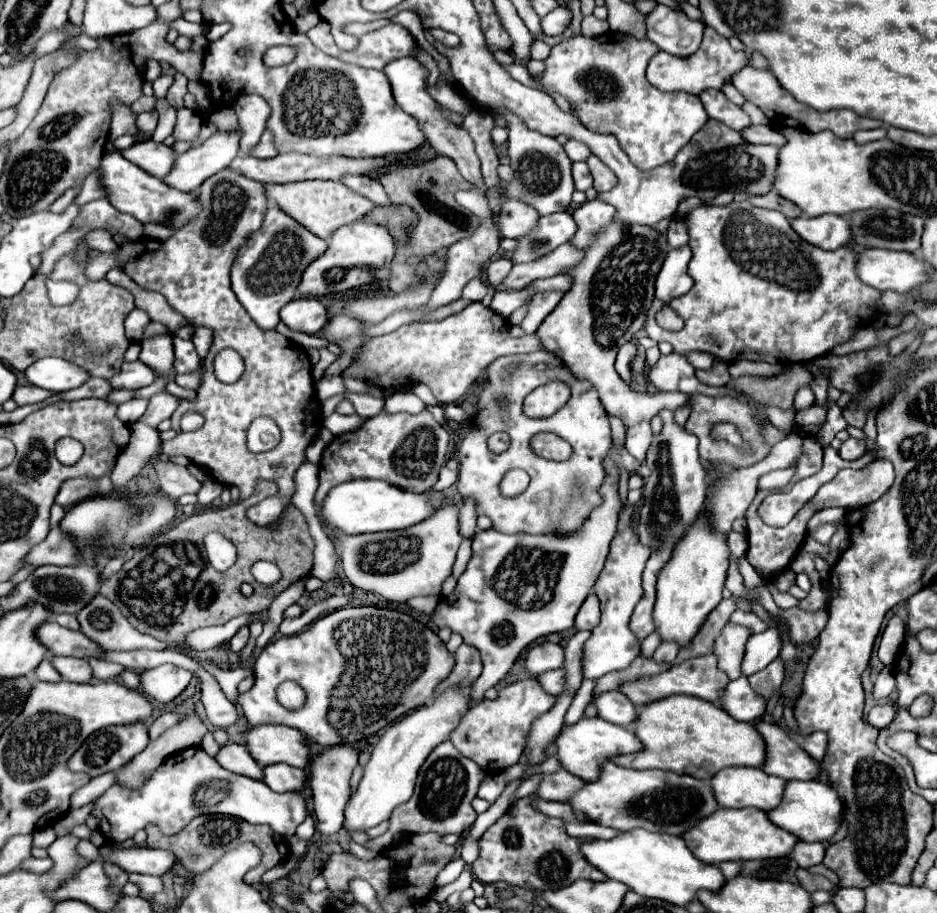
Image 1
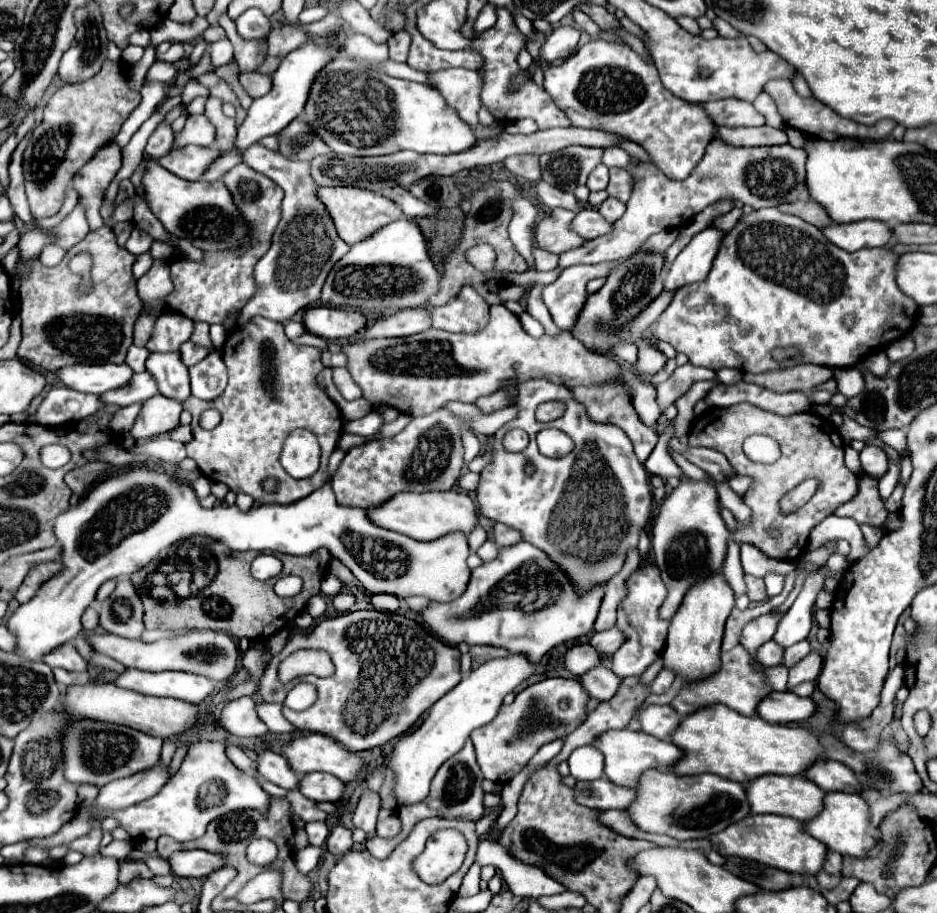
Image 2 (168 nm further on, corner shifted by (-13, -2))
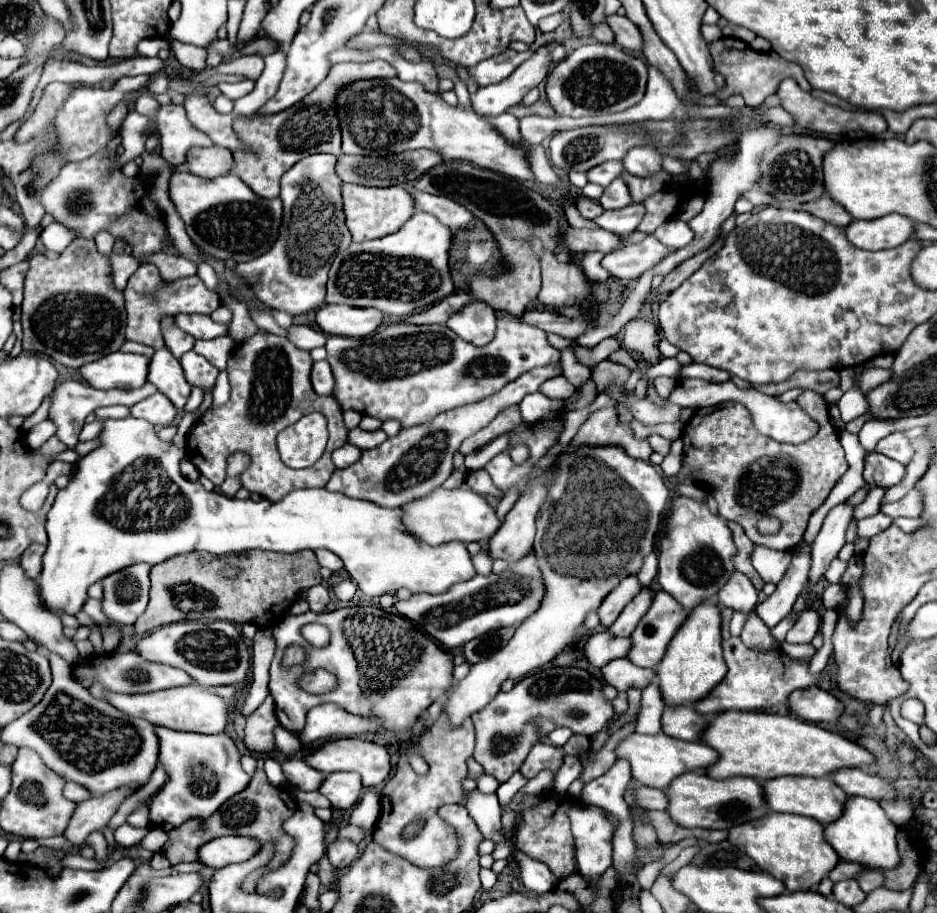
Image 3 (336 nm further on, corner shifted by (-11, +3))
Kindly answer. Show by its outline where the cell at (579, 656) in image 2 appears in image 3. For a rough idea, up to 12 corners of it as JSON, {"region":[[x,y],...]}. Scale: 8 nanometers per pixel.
{"region":[[610,631],[592,635],[584,647],[596,667],[626,657],[630,637]]}

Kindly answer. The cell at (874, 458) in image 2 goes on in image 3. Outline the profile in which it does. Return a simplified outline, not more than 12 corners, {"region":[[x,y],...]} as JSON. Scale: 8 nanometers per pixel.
{"region":[[880,453],[866,455],[864,481],[888,489],[906,467]]}

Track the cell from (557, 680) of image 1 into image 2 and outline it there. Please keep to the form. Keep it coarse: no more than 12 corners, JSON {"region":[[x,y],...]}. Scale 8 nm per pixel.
{"region":[[602,664],[580,676],[588,696],[600,702],[616,694],[620,678]]}

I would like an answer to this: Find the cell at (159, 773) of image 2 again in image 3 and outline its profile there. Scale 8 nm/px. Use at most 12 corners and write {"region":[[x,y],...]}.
{"region":[[128,793],[82,801],[64,837],[74,847],[100,831]]}

